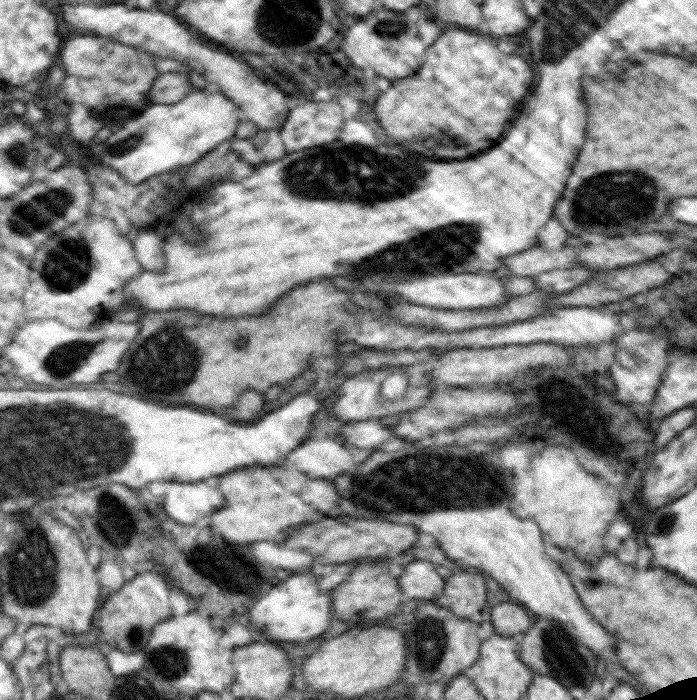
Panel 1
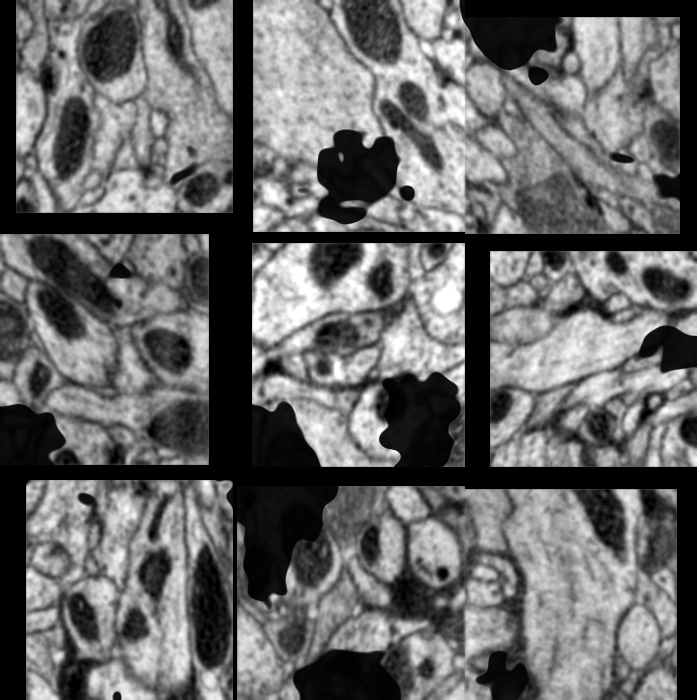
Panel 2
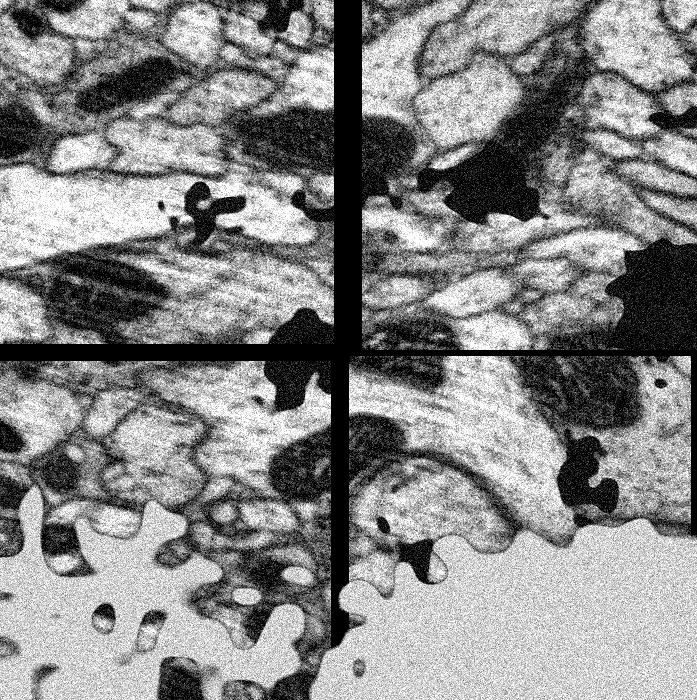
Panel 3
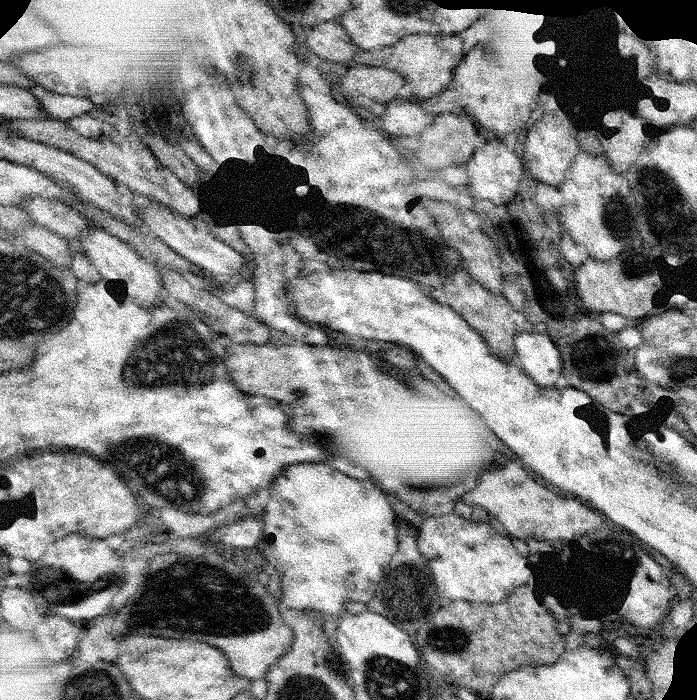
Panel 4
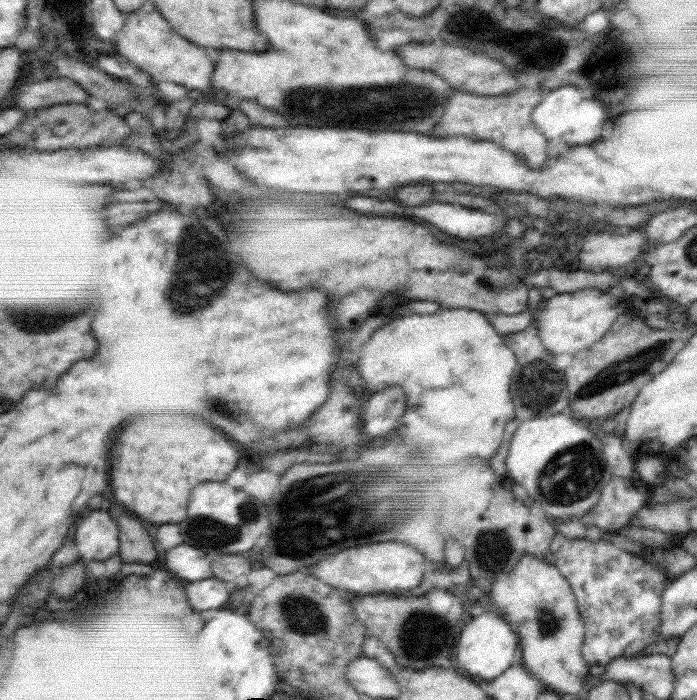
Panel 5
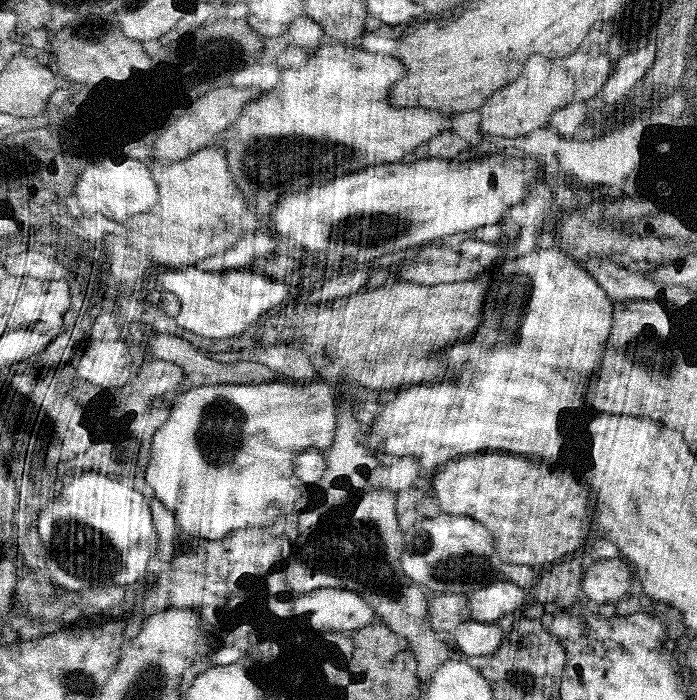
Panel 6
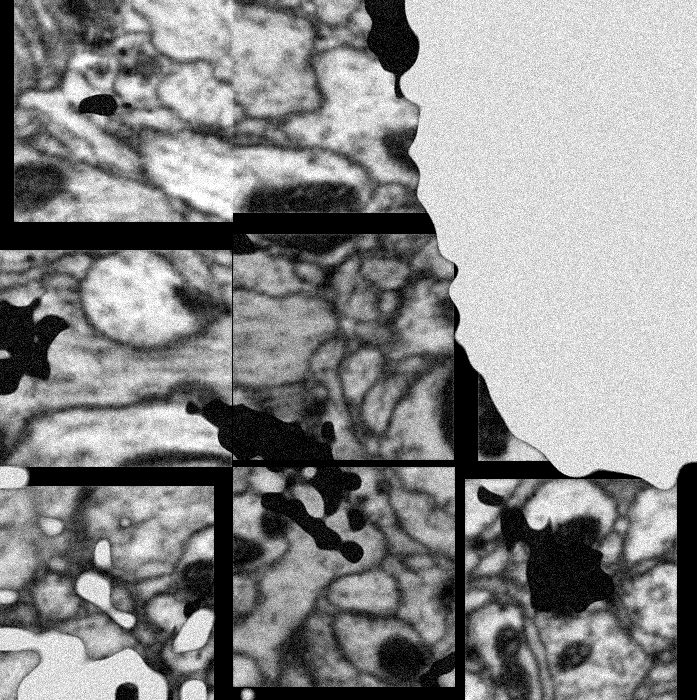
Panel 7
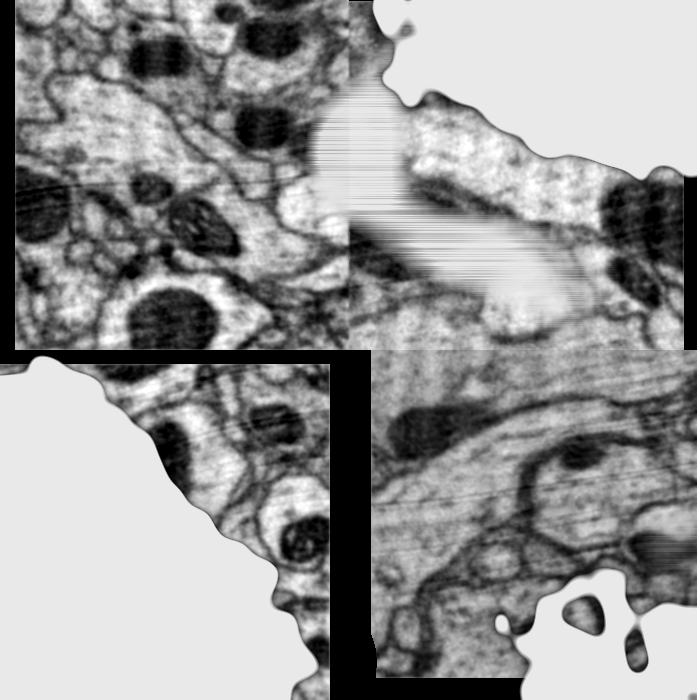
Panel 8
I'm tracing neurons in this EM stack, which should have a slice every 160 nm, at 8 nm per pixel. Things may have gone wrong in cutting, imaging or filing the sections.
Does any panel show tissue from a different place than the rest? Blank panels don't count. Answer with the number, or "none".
2

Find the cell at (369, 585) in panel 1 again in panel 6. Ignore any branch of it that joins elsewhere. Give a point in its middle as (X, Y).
(336, 7)

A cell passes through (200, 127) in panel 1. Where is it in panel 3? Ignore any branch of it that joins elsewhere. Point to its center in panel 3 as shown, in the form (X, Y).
(52, 549)

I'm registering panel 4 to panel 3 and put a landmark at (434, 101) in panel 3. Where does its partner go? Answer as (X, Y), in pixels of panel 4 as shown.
(249, 134)

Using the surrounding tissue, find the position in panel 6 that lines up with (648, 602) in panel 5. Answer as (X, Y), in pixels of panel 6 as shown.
(22, 694)

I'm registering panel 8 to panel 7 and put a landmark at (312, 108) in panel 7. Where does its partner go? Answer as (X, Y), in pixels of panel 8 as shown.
(24, 113)

